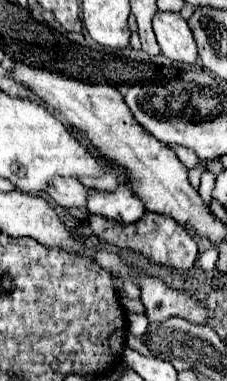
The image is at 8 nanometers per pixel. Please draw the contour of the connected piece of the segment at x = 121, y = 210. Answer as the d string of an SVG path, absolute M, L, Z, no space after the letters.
M120 182L120 186L114 192L104 190L90 190L90 196L86 198L88 212L108 216L112 220L132 224L140 220L140 216L146 212L142 200L134 194L130 184Z

